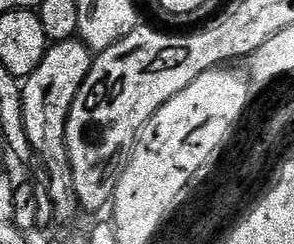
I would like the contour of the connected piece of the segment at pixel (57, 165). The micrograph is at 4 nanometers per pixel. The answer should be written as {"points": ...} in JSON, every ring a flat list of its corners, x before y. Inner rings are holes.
{"points":[[54,42,45,53,43,61,22,84,22,109,25,134,36,158,42,161,49,183,49,193,54,207,54,224,69,225,80,212,75,195,74,175,71,172,70,153,66,145,66,125,79,87,86,81,92,65,93,53,85,42]]}

